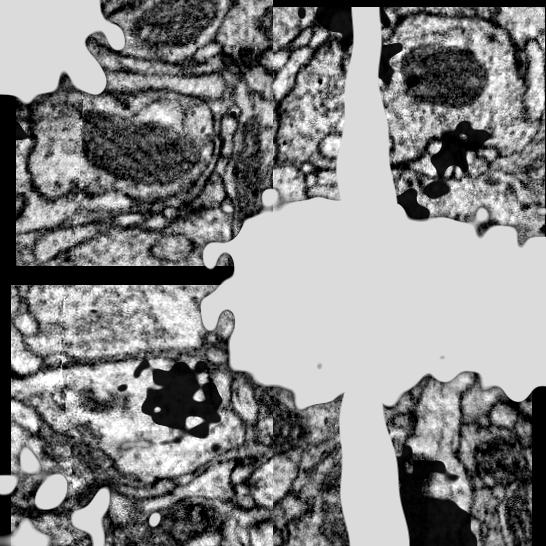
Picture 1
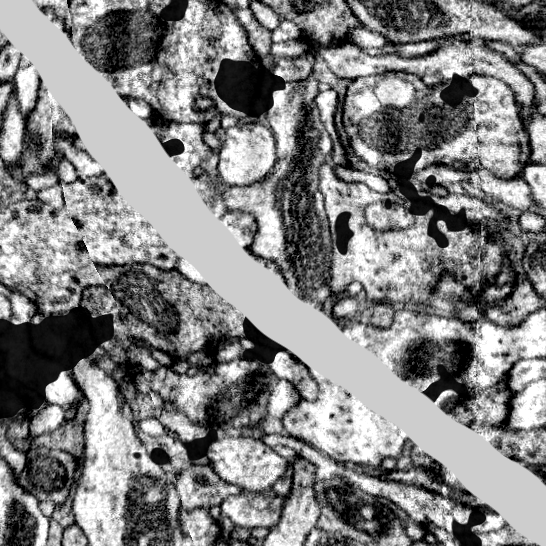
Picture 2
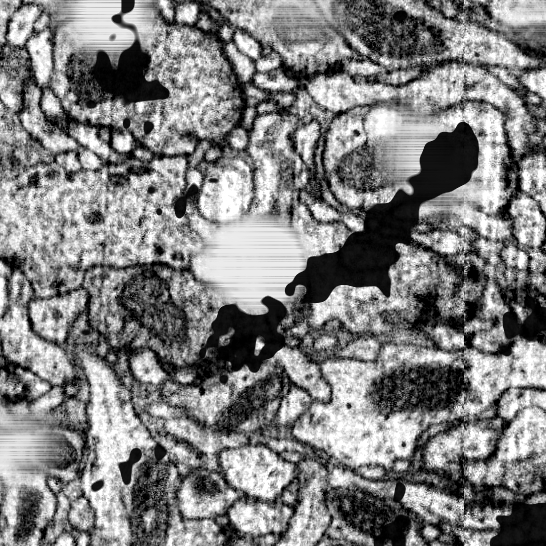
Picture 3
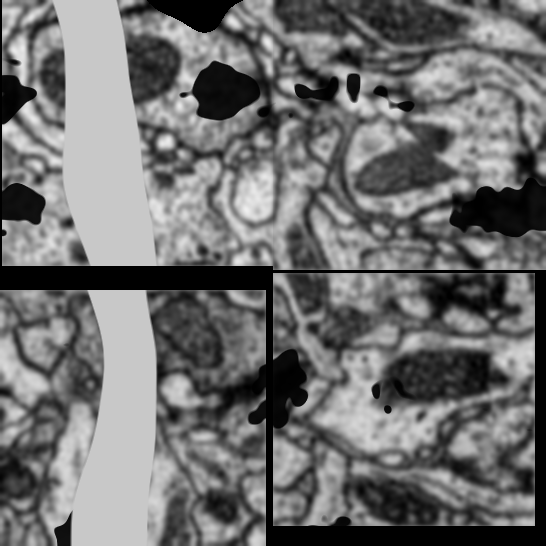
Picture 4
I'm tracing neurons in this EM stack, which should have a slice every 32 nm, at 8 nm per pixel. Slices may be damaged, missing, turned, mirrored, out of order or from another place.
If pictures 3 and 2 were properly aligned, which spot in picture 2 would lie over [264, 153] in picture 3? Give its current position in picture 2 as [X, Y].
[282, 118]

